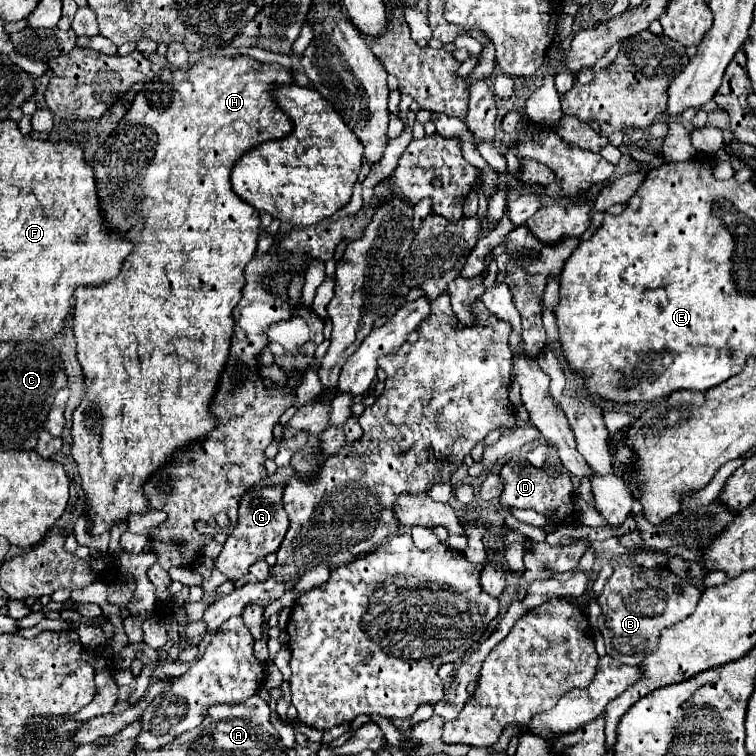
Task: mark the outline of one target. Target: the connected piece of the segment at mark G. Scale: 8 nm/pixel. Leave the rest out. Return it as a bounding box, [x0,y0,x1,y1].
[216,482,288,580]

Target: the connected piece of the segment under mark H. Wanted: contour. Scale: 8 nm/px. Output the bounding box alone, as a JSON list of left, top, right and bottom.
[72,56,292,536]

